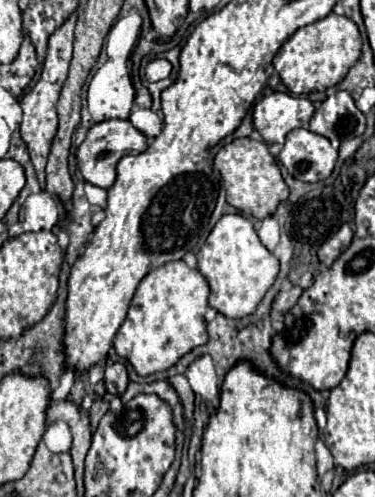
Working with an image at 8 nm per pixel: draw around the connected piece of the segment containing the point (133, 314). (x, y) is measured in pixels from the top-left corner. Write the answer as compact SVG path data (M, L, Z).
M183 259L169 261L169 265L149 271L139 283L127 319L115 335L113 347L117 355L127 359L139 375L151 375L173 367L185 353L207 343L207 297L209 285L205 277L197 269L187 267Z

